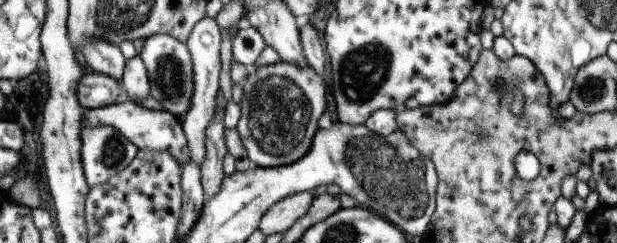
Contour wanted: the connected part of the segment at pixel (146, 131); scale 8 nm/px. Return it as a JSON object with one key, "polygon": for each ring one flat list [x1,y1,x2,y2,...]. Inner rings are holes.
{"polygon":[[133,100,113,103,101,108,87,108,82,128,98,127,101,125,118,128,125,137,140,149,150,149,153,152,163,152,166,150,180,162,183,168,185,164,190,162,190,148,186,132,184,131,183,120,170,112,147,109,139,105,139,102]]}

